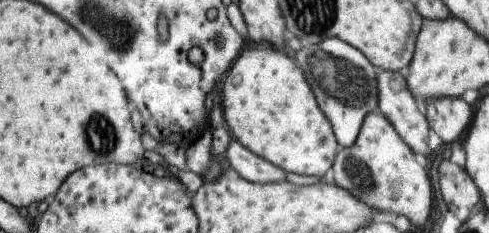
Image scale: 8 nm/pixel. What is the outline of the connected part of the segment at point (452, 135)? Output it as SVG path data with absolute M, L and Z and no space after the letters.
M432 97L424 99L424 116L430 130L444 142L454 142L463 138L473 113L461 97Z

